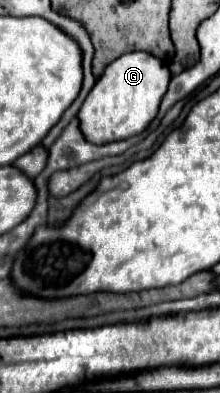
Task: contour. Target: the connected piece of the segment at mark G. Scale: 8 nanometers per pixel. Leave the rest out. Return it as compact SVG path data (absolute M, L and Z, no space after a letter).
M145 51L121 55L99 77L99 81L95 83L95 87L91 89L79 111L83 135L87 139L93 139L93 143L111 143L143 133L147 125L157 117L169 81L171 81L169 67L159 59L155 59L153 55Z

